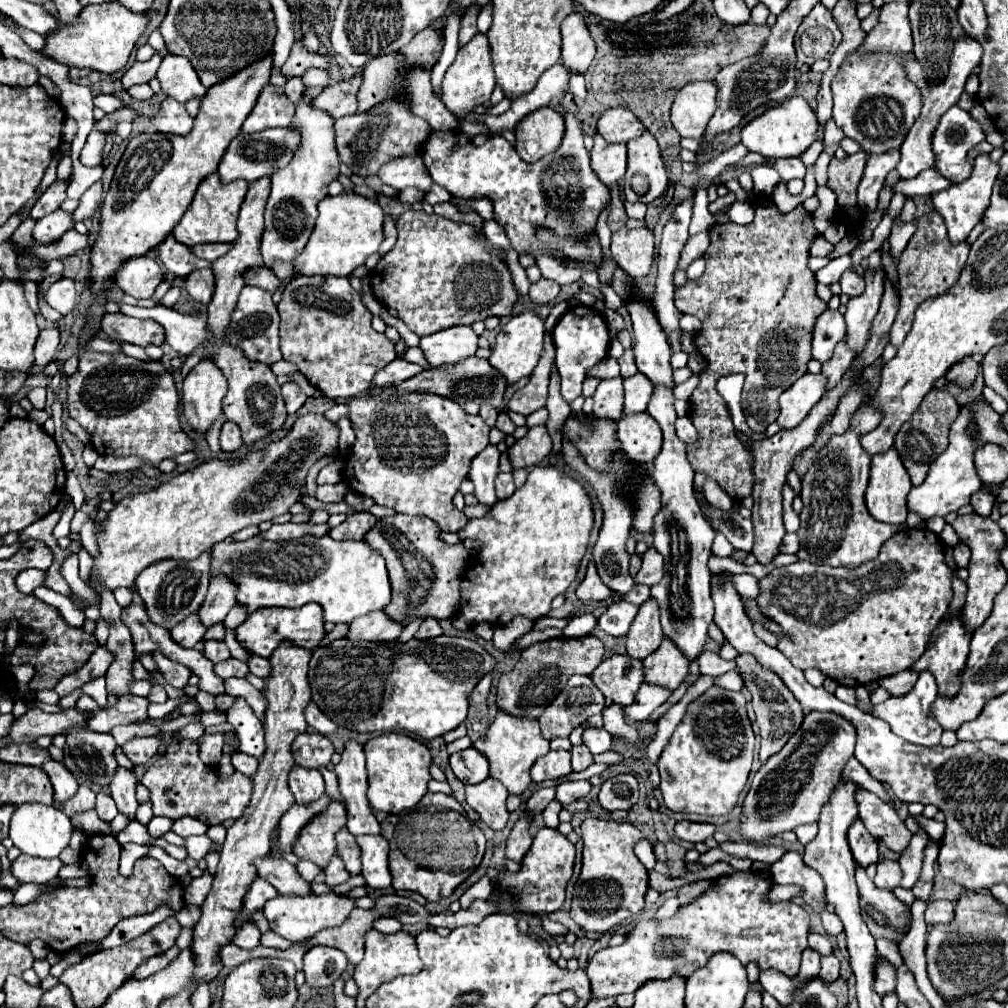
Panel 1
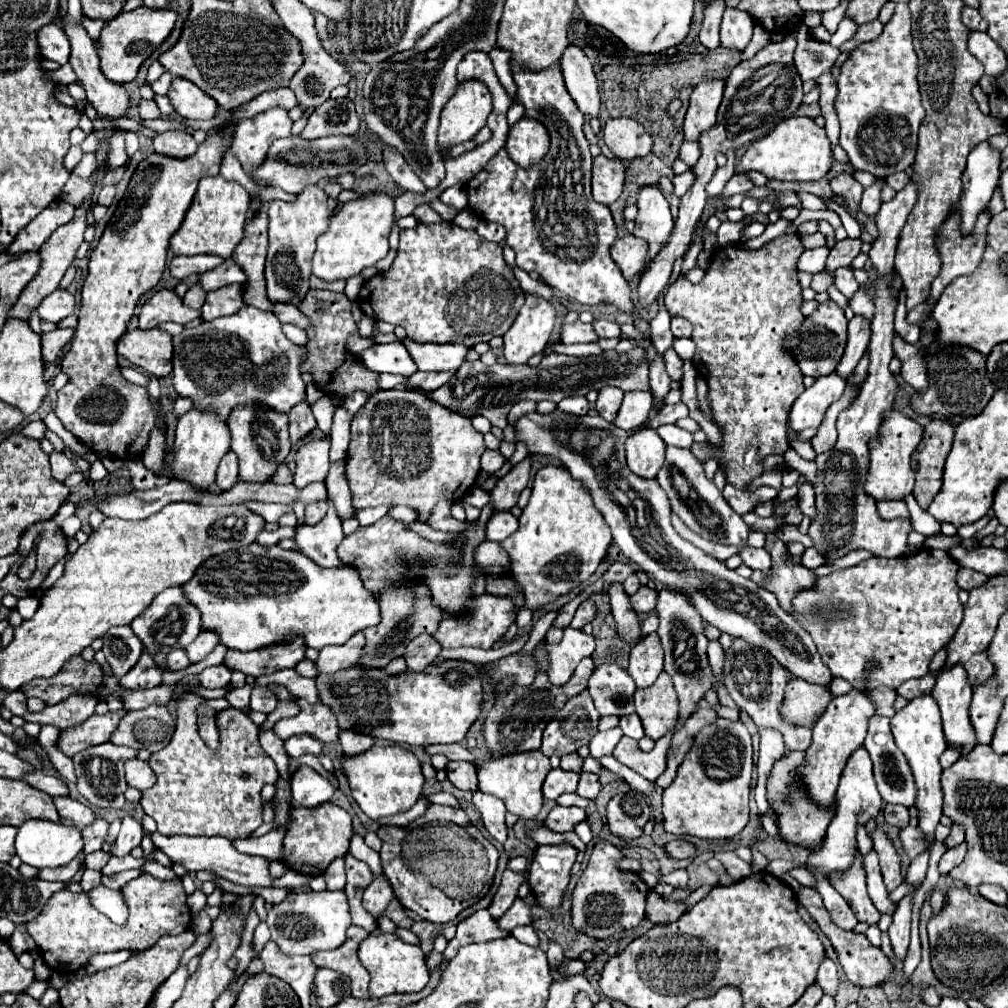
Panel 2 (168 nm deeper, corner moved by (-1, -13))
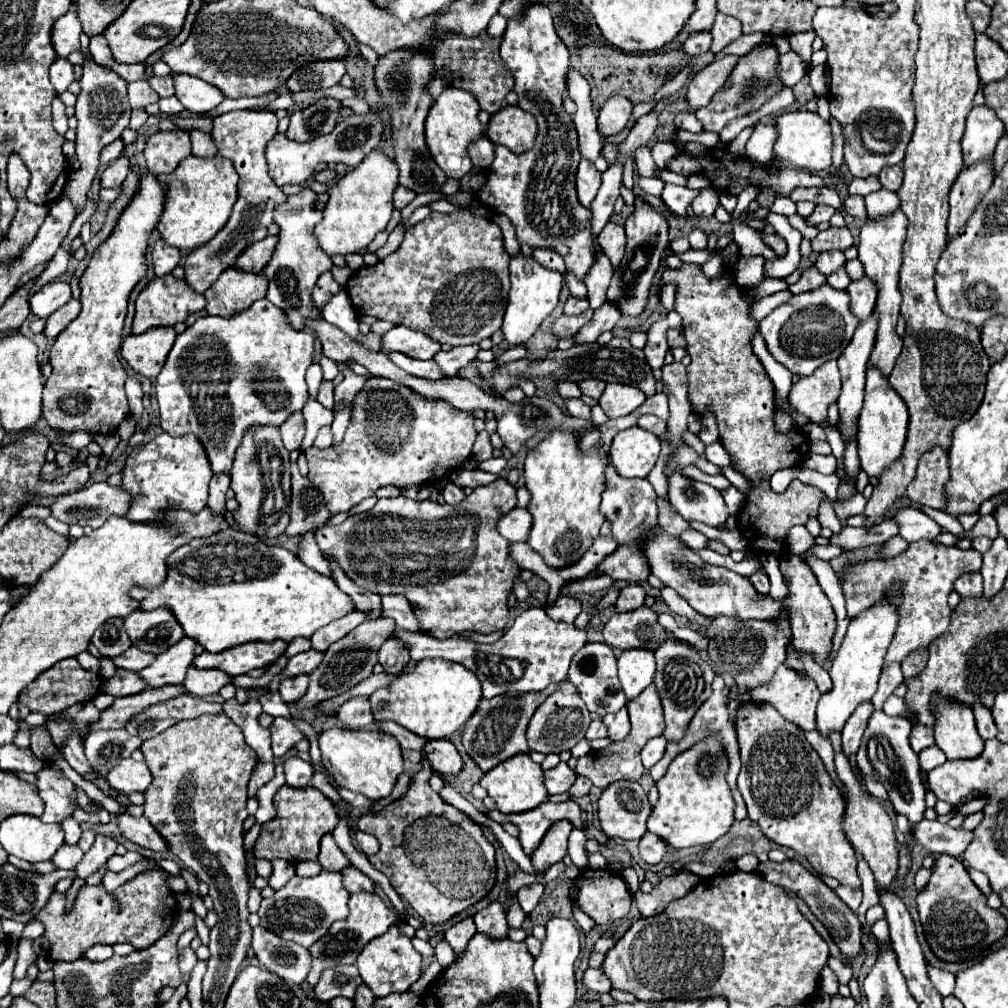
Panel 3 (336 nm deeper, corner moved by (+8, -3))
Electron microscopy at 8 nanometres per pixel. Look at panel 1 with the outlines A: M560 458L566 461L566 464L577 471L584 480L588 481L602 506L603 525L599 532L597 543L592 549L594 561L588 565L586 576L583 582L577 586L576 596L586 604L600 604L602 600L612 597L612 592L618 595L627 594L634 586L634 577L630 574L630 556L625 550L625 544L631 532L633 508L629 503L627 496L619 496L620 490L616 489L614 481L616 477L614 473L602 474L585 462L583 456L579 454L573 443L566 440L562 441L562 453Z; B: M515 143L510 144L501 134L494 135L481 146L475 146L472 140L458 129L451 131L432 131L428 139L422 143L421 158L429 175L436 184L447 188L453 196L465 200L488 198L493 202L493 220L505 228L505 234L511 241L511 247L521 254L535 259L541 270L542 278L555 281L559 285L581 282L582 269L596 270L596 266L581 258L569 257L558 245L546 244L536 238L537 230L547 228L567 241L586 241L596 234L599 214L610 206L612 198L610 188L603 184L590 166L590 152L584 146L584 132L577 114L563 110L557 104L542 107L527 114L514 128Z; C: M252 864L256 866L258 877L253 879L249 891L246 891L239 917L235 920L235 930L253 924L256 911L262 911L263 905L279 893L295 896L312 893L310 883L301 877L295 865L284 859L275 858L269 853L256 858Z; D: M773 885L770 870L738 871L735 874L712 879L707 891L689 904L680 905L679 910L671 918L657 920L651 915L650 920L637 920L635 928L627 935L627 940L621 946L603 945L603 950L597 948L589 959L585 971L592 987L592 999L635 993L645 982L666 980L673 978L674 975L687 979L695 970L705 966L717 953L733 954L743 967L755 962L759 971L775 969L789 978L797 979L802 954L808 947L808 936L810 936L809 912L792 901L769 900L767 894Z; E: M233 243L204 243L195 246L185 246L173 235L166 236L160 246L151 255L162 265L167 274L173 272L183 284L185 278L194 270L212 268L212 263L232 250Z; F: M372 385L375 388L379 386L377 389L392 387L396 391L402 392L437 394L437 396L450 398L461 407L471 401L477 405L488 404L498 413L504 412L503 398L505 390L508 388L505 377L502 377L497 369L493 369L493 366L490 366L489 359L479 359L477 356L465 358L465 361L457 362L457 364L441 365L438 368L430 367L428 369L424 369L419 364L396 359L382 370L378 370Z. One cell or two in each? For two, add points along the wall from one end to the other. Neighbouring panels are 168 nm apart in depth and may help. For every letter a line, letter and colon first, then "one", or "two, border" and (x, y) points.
A: two, border (593, 562), (598, 576), (612, 591)
B: two, border (556, 107), (562, 116), (564, 131), (555, 149), (528, 162), (513, 149), (513, 145)
C: two, border (258, 877), (266, 879), (280, 892)
D: one
E: two, border (190, 247), (198, 257), (204, 258), (211, 263)
F: two, border (424, 370), (398, 382), (392, 387)

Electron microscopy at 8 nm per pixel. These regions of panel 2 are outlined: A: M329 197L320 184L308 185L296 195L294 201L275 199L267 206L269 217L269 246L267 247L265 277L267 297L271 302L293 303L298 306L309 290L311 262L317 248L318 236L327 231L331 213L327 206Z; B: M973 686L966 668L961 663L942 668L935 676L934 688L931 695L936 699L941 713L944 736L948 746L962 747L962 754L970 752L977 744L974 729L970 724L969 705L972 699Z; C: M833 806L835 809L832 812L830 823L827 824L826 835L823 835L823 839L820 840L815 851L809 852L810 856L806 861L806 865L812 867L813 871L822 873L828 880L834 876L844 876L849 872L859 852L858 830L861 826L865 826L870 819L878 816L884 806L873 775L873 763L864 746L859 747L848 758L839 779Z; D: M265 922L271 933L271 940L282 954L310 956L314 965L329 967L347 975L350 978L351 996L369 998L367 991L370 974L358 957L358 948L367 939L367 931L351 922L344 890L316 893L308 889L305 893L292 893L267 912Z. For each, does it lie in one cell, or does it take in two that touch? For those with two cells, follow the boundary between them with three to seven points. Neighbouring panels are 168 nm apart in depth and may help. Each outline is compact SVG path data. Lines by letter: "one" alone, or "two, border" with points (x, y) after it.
A: one
B: one
C: one
D: two, border (352, 923), (346, 930), (346, 938), (338, 946), (331, 949), (314, 950), (308, 955)

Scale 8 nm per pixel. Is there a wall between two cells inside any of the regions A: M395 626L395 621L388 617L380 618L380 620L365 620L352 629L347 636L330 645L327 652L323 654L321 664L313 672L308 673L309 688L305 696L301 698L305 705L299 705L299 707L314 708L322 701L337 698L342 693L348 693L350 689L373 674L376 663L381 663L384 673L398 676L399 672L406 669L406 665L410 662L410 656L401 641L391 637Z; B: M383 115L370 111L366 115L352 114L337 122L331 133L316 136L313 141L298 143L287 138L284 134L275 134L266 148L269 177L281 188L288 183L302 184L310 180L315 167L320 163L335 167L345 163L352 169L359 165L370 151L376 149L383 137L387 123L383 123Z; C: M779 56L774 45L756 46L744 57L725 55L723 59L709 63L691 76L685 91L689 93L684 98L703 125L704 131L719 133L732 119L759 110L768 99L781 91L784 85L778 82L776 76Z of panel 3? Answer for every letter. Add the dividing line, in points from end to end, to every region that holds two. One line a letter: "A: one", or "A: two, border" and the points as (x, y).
A: two, border (391, 637), (378, 649), (378, 662)
B: one
C: two, border (740, 58), (729, 76), (728, 83), (705, 106), (696, 108), (693, 111)

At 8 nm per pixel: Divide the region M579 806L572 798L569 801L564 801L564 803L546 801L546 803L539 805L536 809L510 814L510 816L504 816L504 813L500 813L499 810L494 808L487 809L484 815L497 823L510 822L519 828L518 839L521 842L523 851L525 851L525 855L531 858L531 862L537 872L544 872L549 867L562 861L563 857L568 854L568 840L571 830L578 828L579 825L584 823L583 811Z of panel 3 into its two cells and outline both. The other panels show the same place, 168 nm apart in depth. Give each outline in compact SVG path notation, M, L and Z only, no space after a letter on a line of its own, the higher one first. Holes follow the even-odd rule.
M572 798L569 801L564 801L564 803L546 801L536 809L510 814L510 816L504 816L504 813L500 813L499 810L494 808L487 809L484 815L497 823L510 822L519 828L518 839L521 842L521 847L523 847L525 855L531 858L535 849L539 847L545 832L553 823L566 820L572 823L574 828L578 828L579 825L584 823L583 811L579 806Z
M566 820L557 821L549 827L531 857L537 872L547 871L568 854L568 840L572 829L573 824Z

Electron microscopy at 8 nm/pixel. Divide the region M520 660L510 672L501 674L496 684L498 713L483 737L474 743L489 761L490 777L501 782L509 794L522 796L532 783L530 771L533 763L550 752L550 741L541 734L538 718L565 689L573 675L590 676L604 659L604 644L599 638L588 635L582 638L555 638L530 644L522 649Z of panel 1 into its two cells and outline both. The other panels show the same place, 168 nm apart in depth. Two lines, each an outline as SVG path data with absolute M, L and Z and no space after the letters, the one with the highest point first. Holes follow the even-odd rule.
M588 635L582 638L555 638L522 649L520 660L510 672L501 674L496 684L496 708L517 718L538 720L545 708L565 689L573 675L590 676L604 659L604 644Z
M498 711L483 737L471 744L489 761L490 777L501 782L508 793L515 796L522 796L532 783L530 771L533 763L550 752L550 741L543 738L538 720L517 718L503 711Z

